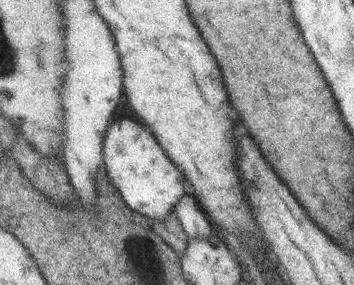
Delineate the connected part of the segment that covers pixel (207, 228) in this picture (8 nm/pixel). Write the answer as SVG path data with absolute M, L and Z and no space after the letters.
M179 201L173 210L183 226L184 232L190 238L208 238L215 230L211 220L197 203Z

